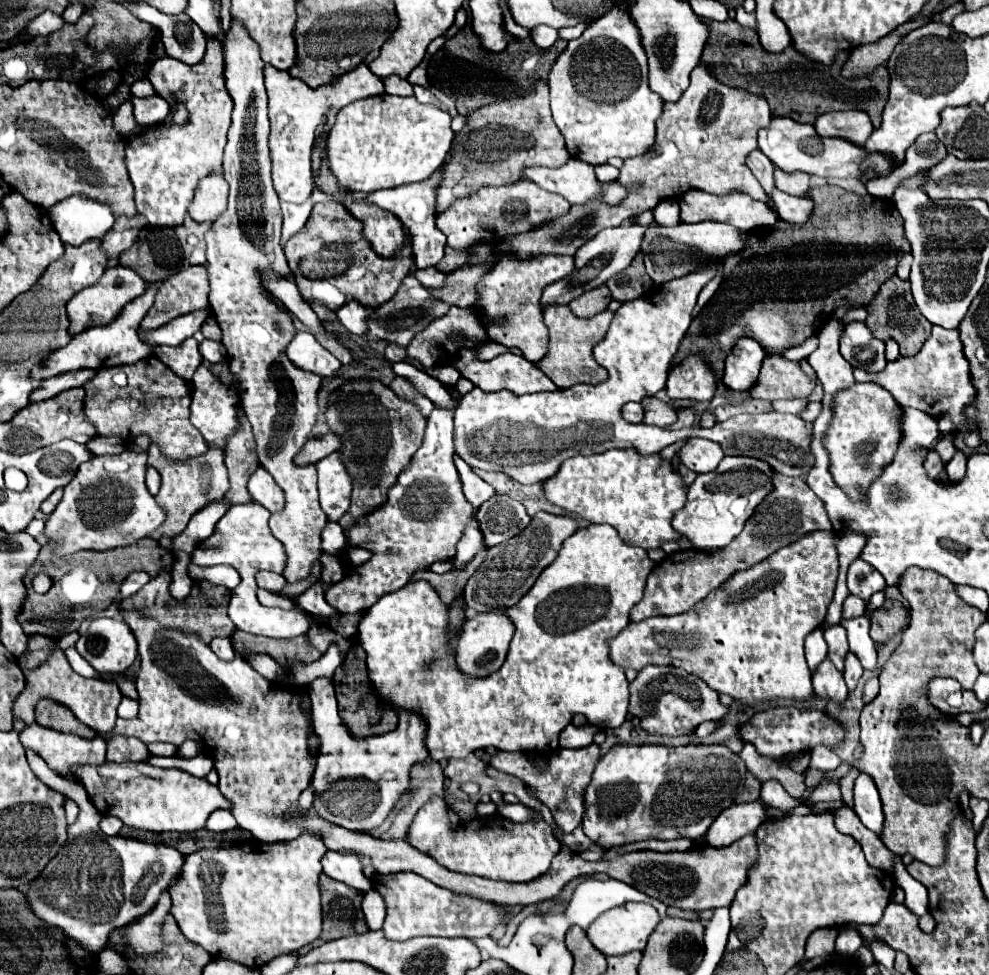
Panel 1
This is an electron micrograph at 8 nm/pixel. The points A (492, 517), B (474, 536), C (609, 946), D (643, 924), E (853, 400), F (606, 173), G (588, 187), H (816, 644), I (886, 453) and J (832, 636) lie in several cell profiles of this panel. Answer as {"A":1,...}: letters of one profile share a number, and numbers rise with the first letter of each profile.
{"A":1,"B":2,"C":3,"D":3,"E":4,"F":5,"G":6,"H":7,"I":4,"J":8}

